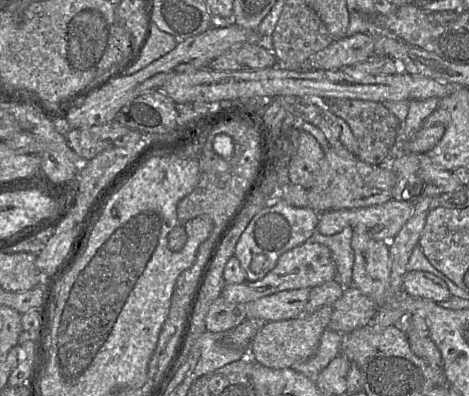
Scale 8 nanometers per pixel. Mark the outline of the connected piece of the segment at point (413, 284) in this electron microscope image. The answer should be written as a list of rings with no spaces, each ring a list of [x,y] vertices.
[[[407,271],[403,277],[403,288],[411,296],[434,302],[444,301],[452,296],[444,280],[426,271]]]

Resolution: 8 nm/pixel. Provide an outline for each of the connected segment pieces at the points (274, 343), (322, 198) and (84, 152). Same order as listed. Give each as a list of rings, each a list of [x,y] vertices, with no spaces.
[[[326,305],[308,316],[264,323],[252,340],[248,355],[256,363],[269,368],[293,368],[315,353],[320,337],[329,325],[331,314],[332,306]]]
[[[332,147],[324,149],[323,171],[316,184],[308,190],[308,207],[318,213],[328,210],[351,209],[369,207],[385,203],[392,199],[392,192],[396,184],[396,175],[387,165],[371,165],[357,157],[339,155]]]
[[[117,121],[88,128],[74,128],[66,133],[68,146],[80,158],[91,160],[103,151],[113,148],[114,141],[126,135],[129,128]]]

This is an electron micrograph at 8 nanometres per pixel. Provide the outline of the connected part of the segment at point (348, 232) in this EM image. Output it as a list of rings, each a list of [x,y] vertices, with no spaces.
[[[346,227],[333,235],[321,234],[317,229],[308,239],[309,241],[323,244],[331,251],[336,267],[335,280],[343,287],[351,286],[352,269],[354,264],[354,252],[351,247],[353,229]]]

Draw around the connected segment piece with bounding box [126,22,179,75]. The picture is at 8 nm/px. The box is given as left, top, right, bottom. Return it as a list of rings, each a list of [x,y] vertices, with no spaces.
[[[152,22],[149,39],[142,50],[140,58],[126,71],[126,75],[132,75],[161,58],[166,53],[173,50],[178,42],[176,37],[161,31],[157,25]]]

